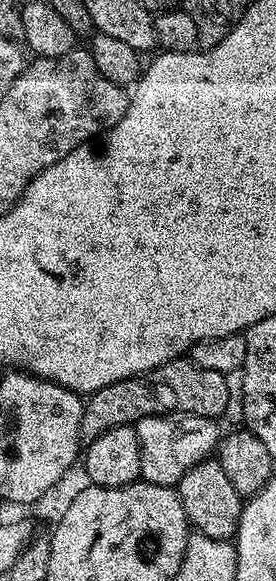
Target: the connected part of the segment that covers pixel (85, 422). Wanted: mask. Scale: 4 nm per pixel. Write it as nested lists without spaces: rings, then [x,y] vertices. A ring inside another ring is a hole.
[[[189,358],[170,360],[154,368],[150,372],[143,372],[141,376],[129,376],[120,382],[112,382],[112,386],[104,386],[100,390],[89,393],[88,399],[82,406],[82,440],[95,440],[100,434],[112,430],[116,426],[136,425],[149,416],[164,416],[167,414],[181,414],[184,416],[208,416],[222,418],[226,407],[230,404],[230,384],[227,373],[216,370],[204,370],[196,366]]]

